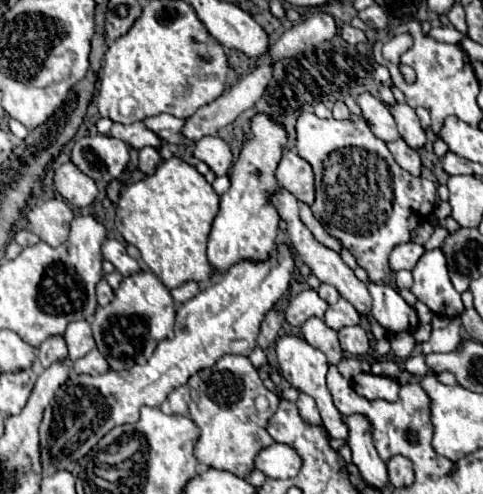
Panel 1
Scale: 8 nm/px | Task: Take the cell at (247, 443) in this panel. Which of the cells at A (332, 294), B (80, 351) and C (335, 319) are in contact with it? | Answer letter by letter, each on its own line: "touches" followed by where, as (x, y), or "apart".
A: apart
B: apart
C: apart

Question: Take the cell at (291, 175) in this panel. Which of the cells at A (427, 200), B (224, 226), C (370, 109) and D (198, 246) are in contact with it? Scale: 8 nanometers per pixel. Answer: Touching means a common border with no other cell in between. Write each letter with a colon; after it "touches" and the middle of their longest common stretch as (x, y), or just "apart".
A: touches (312, 172)
B: touches (276, 168)
C: apart
D: apart

